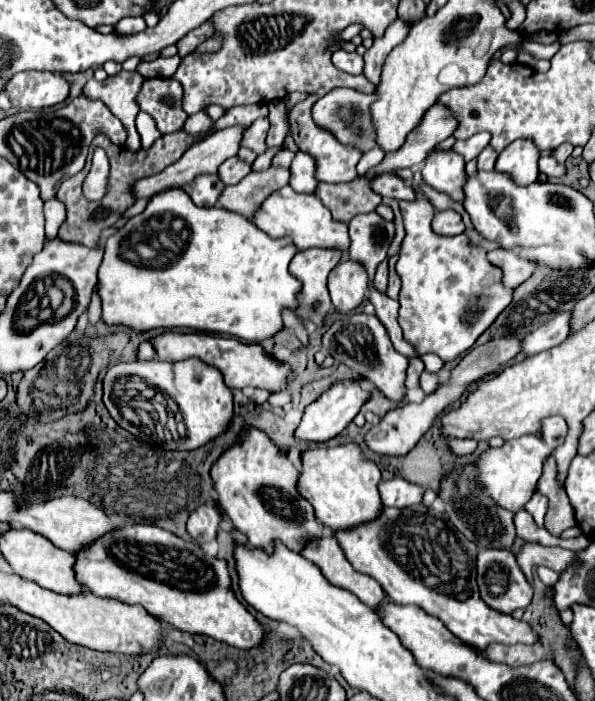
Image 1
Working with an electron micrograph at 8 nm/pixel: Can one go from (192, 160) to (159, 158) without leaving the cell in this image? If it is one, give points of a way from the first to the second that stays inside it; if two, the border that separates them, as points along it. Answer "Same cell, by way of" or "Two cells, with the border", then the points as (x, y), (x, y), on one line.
Two cells, with the border (135, 200), (131, 191), (131, 185), (136, 180), (159, 174), (164, 168), (179, 160), (196, 141)

